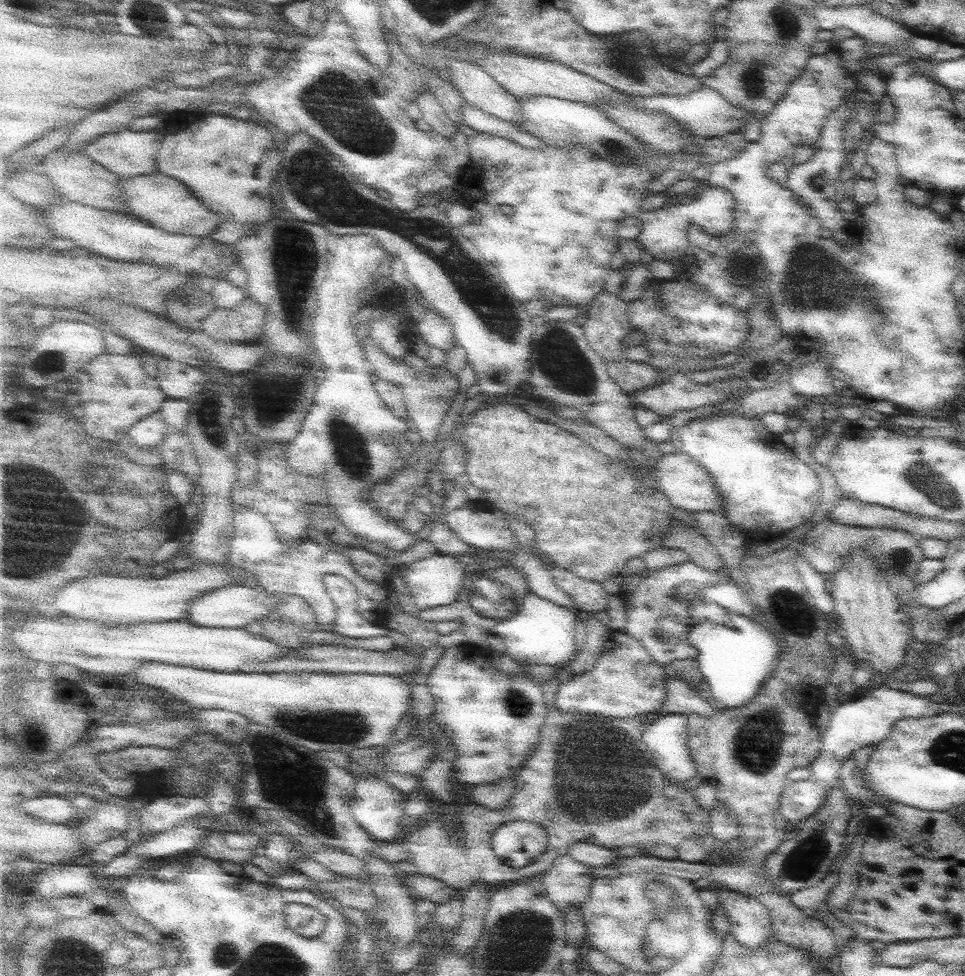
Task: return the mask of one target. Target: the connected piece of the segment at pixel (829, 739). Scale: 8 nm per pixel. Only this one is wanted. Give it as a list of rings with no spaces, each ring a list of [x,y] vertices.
[[[879,685],[874,688],[865,689],[864,693],[859,697],[848,697],[842,701],[838,707],[830,712],[831,719],[829,726],[823,730],[823,745],[820,749],[820,754],[809,764],[812,770],[812,777],[818,782],[824,782],[827,787],[838,786],[840,783],[839,773],[842,769],[842,764],[856,752],[859,748],[868,746],[869,744],[878,744],[882,740],[886,740],[894,726],[900,720],[906,718],[928,718],[938,714],[938,704],[932,700],[932,697],[914,696],[912,692],[904,692],[902,690],[895,690],[886,685]]]

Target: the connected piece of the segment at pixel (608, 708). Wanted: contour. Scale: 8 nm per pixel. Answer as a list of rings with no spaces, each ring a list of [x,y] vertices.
[[[610,630],[601,658],[588,670],[556,691],[556,708],[562,714],[612,718],[634,718],[659,711],[666,701],[666,672],[654,661],[646,647],[620,630]]]

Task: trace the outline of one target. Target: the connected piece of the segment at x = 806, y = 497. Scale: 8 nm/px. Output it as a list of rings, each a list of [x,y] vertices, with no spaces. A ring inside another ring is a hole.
[[[720,410],[716,414],[700,416],[686,422],[680,434],[680,449],[706,466],[724,500],[722,514],[747,539],[748,544],[762,545],[764,542],[772,542],[812,519],[822,498],[820,477],[810,465],[794,454],[792,448],[780,440],[780,435],[772,434],[764,426],[762,418],[744,418],[737,411]]]

